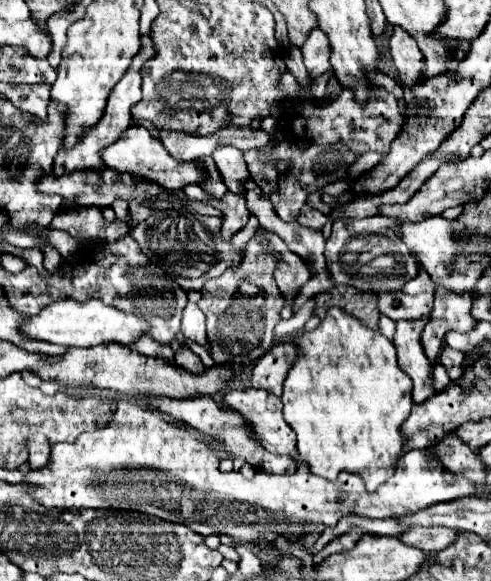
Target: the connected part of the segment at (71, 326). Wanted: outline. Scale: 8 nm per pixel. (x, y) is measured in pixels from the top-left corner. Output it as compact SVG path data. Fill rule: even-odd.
M71 298L49 304L37 316L29 316L25 320L25 324L21 324L21 328L19 328L21 336L25 336L25 338L47 340L53 344L69 346L69 348L71 346L95 346L95 344L103 344L107 340L129 344L135 338L143 336L147 330L149 330L149 324L135 314L125 314L117 308L105 306L101 300L75 302Z

